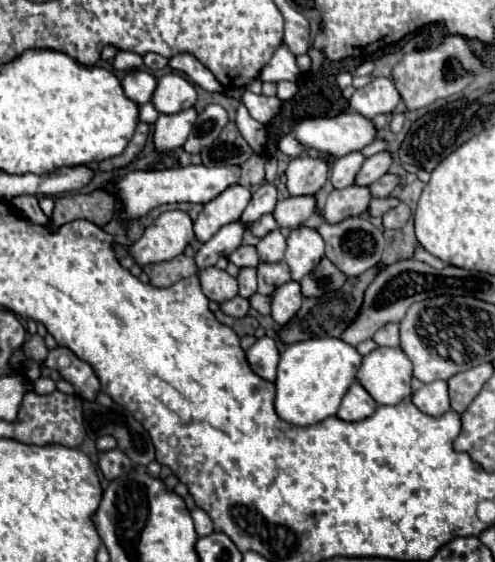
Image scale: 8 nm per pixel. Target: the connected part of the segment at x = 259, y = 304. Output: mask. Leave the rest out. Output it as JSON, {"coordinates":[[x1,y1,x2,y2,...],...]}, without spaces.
{"coordinates":[[256,292,256,294,250,298,250,306,252,306,254,310,258,310,262,316,270,314,270,298,264,296,264,294,258,294,258,292]]}

